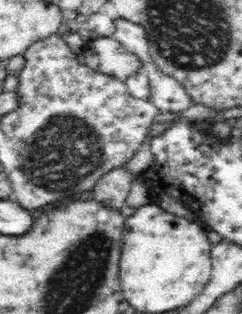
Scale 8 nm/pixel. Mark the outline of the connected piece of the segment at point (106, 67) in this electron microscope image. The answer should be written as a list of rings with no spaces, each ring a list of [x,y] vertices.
[[[94,36],[82,54],[86,66],[124,82],[144,68],[141,59],[113,37]]]

